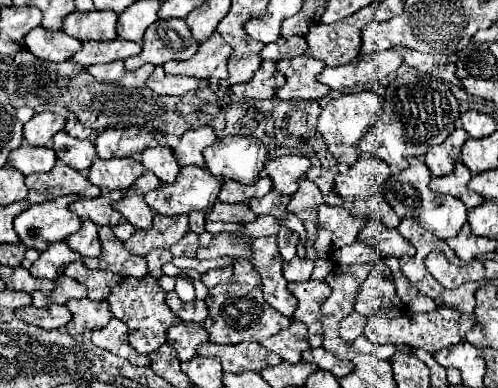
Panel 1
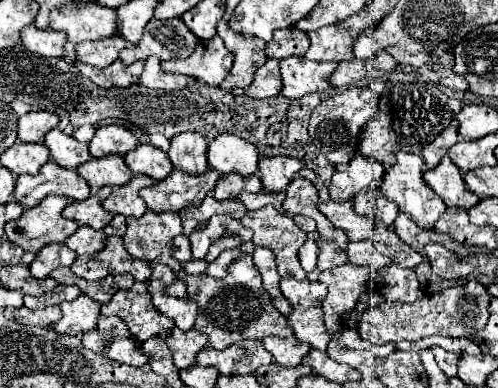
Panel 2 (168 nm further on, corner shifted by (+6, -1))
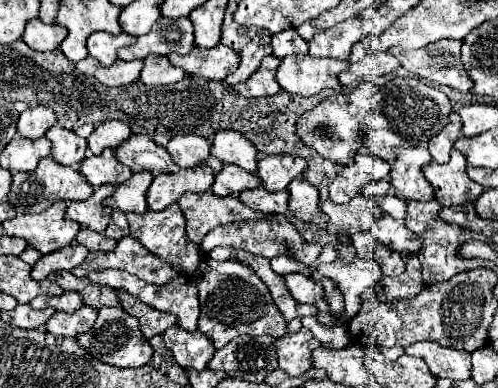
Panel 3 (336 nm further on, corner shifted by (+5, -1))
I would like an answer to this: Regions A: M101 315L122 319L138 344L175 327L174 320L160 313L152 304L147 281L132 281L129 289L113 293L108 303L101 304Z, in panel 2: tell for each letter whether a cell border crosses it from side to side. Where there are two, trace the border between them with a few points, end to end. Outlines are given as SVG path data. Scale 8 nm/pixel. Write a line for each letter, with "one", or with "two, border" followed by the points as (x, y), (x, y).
A: one

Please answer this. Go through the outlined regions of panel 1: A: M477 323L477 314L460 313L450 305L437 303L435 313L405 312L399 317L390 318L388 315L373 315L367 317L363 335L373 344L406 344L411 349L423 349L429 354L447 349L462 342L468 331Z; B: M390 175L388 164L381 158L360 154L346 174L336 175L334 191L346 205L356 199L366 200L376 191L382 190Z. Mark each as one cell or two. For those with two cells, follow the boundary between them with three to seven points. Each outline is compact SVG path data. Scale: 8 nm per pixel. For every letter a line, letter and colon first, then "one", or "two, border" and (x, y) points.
A: one
B: one

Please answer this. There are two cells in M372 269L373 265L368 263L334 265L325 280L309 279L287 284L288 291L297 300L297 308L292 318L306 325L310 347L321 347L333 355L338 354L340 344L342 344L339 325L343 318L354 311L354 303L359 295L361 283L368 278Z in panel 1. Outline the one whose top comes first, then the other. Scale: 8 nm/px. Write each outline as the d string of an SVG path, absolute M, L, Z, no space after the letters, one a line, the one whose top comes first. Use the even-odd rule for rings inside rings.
M350 264L334 265L325 281L331 288L327 300L322 304L323 342L321 348L331 354L338 354L342 338L339 325L343 318L352 314L354 303L361 288L361 283L372 272L373 265Z
M305 280L289 282L288 291L297 300L293 319L303 322L308 331L308 345L320 348L323 342L322 311L324 301L331 294L331 288L325 280Z

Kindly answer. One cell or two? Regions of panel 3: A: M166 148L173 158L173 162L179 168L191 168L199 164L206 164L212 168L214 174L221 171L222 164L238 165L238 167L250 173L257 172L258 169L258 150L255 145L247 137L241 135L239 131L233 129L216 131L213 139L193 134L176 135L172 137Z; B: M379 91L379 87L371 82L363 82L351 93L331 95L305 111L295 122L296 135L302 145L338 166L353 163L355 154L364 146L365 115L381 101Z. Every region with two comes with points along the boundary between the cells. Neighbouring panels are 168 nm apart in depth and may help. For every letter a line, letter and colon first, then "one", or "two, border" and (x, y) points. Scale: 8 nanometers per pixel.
A: two, border (211, 139), (210, 154), (222, 163)
B: one

